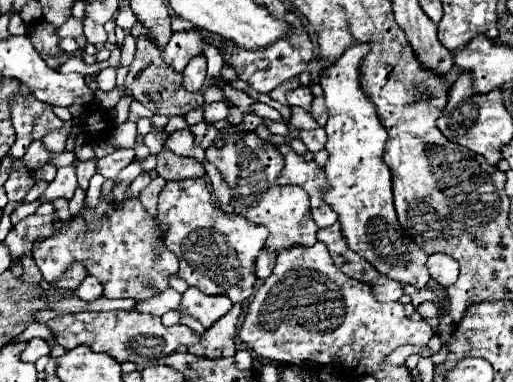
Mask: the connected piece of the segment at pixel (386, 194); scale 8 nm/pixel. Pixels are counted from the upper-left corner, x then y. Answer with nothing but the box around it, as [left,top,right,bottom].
[319,43,429,287]

